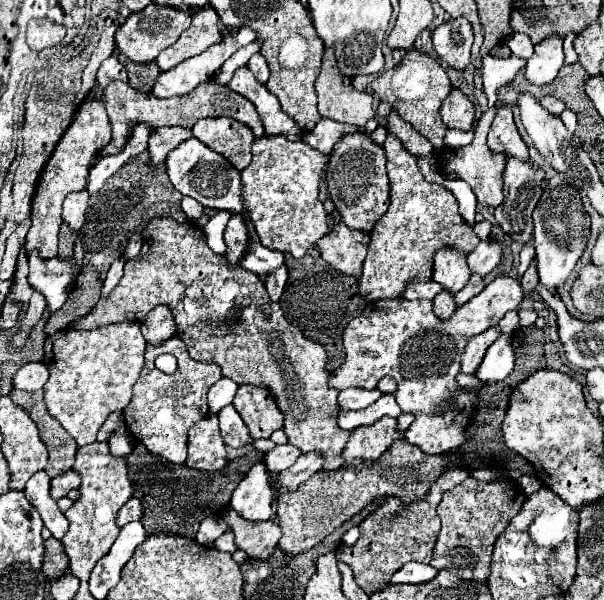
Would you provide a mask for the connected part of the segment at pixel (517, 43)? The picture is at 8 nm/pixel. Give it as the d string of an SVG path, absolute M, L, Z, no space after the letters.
M514 34L514 36L508 40L508 48L512 50L514 56L524 58L524 60L528 60L528 58L532 56L532 52L534 52L534 44L532 44L524 34Z

